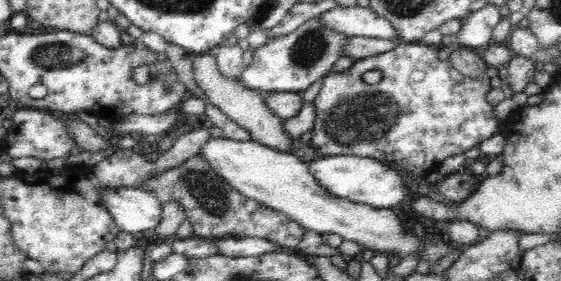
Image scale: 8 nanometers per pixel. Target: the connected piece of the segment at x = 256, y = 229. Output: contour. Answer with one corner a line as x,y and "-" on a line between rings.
196,155
182,165
148,179
148,183
142,188
157,195
162,205
170,201
179,203
192,226
194,232
192,237
195,238
216,241
228,237
258,237
276,243
281,249
298,247
307,234
304,227
286,217
281,211
273,210
237,193
232,186
217,178
217,175
206,166
206,162
198,160

